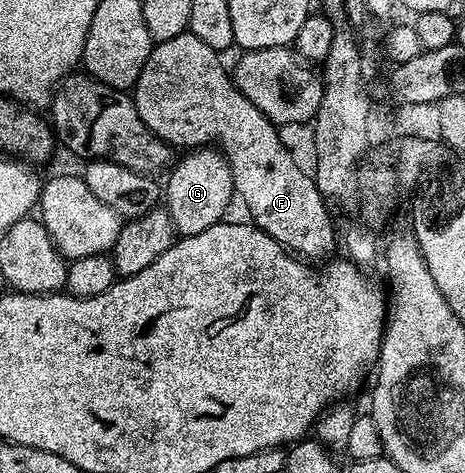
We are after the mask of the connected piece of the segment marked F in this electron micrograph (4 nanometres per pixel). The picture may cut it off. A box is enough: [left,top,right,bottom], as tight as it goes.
[132,32,334,260]

